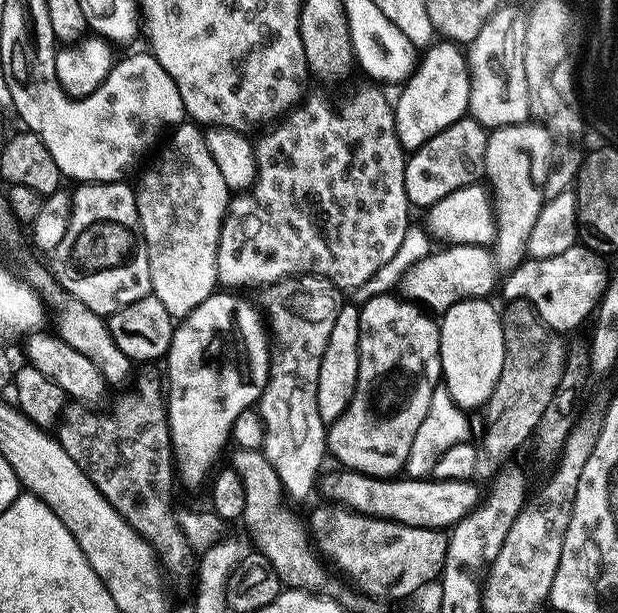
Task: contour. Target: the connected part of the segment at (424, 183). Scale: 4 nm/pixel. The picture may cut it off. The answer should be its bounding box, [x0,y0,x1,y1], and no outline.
[406,117,489,211]

